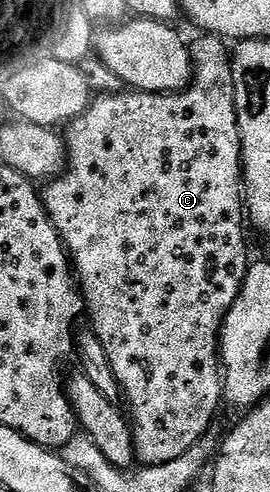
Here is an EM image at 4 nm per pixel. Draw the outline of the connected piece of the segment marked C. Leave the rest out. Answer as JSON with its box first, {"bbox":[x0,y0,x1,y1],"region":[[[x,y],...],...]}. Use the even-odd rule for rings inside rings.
{"bbox":[45,35,249,466],"region":[[[203,35],[199,42],[193,45],[193,80],[186,89],[180,89],[178,93],[145,93],[142,91],[127,91],[131,93],[111,93],[108,97],[96,96],[88,105],[84,113],[70,122],[65,129],[65,144],[69,154],[69,160],[66,170],[59,174],[50,182],[51,185],[45,189],[45,204],[48,212],[51,214],[51,221],[59,228],[62,234],[64,244],[70,249],[70,256],[73,258],[74,264],[78,266],[78,274],[81,276],[82,284],[87,284],[86,292],[89,296],[86,298],[86,306],[89,313],[103,320],[103,326],[98,326],[97,332],[104,342],[109,343],[109,353],[112,358],[119,357],[119,381],[123,384],[127,391],[127,397],[132,401],[130,416],[133,418],[134,440],[137,442],[137,457],[144,466],[160,465],[161,463],[169,463],[173,459],[177,459],[177,455],[185,455],[185,451],[189,451],[189,447],[193,447],[202,437],[208,436],[211,424],[215,421],[215,412],[222,406],[225,401],[225,377],[221,372],[221,330],[223,322],[227,318],[235,301],[239,297],[239,292],[243,287],[243,281],[247,278],[249,268],[249,260],[247,261],[247,233],[243,230],[243,217],[245,221],[245,178],[243,176],[243,139],[244,134],[241,132],[241,117],[239,121],[239,101],[235,98],[235,69],[231,66],[231,53],[227,50],[228,42],[218,35]]]}

